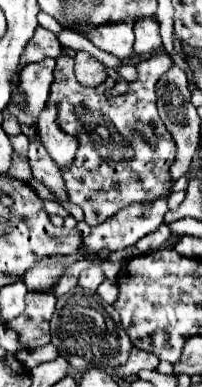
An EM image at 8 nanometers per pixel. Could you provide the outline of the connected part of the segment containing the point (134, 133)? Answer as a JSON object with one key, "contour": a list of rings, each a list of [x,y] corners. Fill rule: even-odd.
{"contour":[[[159,53],[147,61],[141,61],[137,65],[139,79],[131,83],[129,93],[109,99],[105,93],[115,85],[111,77],[97,87],[79,85],[79,81],[75,81],[73,57],[57,57],[49,105],[55,101],[55,109],[59,109],[59,127],[79,141],[73,163],[60,171],[68,184],[69,201],[83,209],[85,223],[89,227],[103,223],[107,217],[131,203],[145,203],[169,195],[169,187],[173,183],[169,177],[169,165],[175,159],[175,141],[157,113],[155,83],[171,65],[173,61],[167,53]],[[99,121],[109,121],[109,127],[101,127]],[[71,169],[78,170],[73,172]],[[79,169],[87,169],[87,175]]]}

